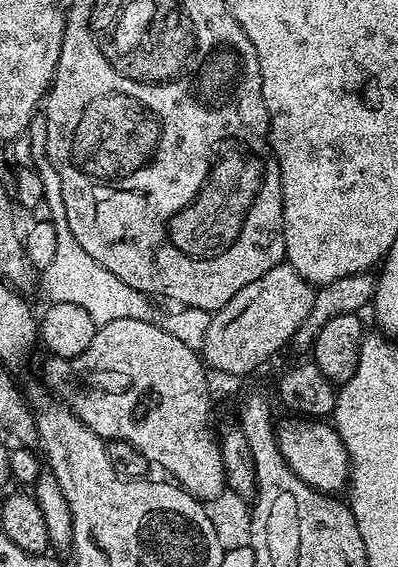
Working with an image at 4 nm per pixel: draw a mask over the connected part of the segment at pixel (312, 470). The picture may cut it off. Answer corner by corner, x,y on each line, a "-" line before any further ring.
288,417
276,428
276,444
279,451
295,471
295,475
317,491
325,494
335,494
347,486
349,457
342,439
338,437
336,428
329,422
320,419
305,419
302,417

